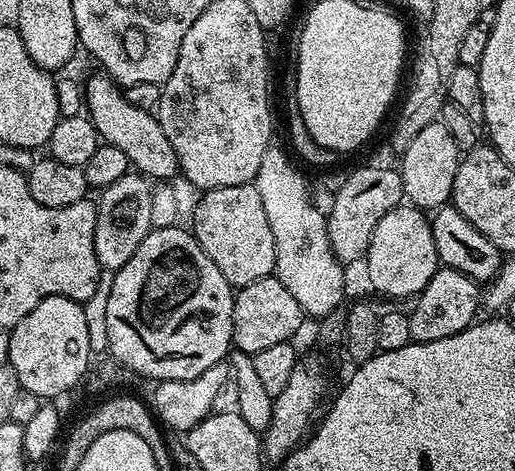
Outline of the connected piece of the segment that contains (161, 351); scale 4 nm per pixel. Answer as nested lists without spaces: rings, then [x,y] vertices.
[[[176,224],[174,226],[152,228],[145,236],[145,240],[141,240],[137,252],[133,252],[133,256],[129,256],[125,265],[114,271],[111,287],[109,288],[109,304],[105,315],[109,323],[109,344],[107,348],[110,357],[123,366],[127,366],[132,372],[139,374],[140,378],[151,377],[159,383],[169,380],[193,380],[197,376],[201,376],[201,372],[213,368],[213,364],[224,361],[233,346],[231,341],[233,304],[235,303],[233,288],[225,280],[225,276],[221,276],[221,268],[217,268],[217,264],[213,264],[213,260],[209,260],[209,256],[205,256],[205,252],[199,241],[195,239],[194,233],[187,228],[182,230],[181,226]]]

